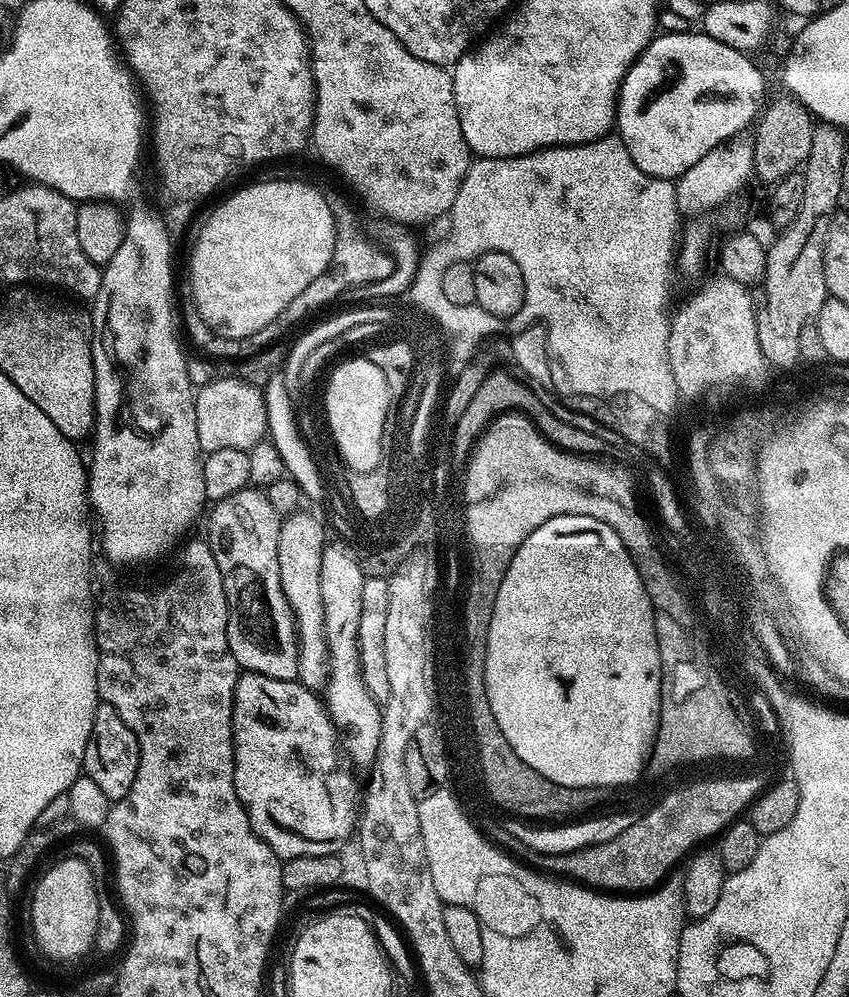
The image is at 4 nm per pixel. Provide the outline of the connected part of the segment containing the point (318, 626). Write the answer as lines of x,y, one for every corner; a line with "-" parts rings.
297,510
281,523
278,534
278,578
282,578
282,594
286,594
286,602
290,606
292,616
296,619
296,645
298,646
298,679
307,688
320,690
328,683
328,638
326,622
322,610
322,554
326,537
324,528
316,516
305,510

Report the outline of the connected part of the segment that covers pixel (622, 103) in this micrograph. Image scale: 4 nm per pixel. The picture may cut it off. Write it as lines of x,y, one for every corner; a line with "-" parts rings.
703,34
655,37
654,42
648,45
624,75
622,98
616,102
615,127
618,135
643,172
675,181
680,173
690,170
694,162
702,162
712,148
727,143
740,134
748,123
748,127
753,123
762,108
760,99
764,92
760,87
764,80
748,60
751,59
746,58
745,53
736,52
730,46
719,44
714,38

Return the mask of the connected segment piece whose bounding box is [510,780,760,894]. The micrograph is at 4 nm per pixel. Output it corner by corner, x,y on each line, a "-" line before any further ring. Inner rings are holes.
724,780
724,784
700,784
700,788
688,788
688,792
672,796
668,804
653,803
653,808
641,820
633,819
632,824
622,830
622,834
614,834
614,838
606,842
578,850
546,854
512,840
510,852
522,864
531,865
556,878
567,878
583,884
585,888
603,890
608,894
620,894
625,890
652,890
671,873
668,871
680,859
683,861
693,849
700,846
695,844
711,836
719,837
751,805
756,799
752,792
760,795
756,791
756,784
760,784
760,780

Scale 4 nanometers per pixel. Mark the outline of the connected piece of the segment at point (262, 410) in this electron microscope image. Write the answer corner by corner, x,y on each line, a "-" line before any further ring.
223,378
209,382
195,393
196,423
201,453
231,448
250,449
269,435
266,402
261,389
239,378

